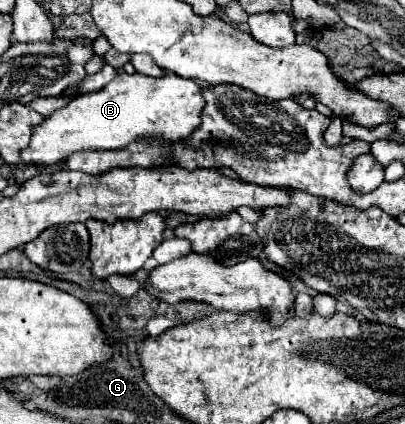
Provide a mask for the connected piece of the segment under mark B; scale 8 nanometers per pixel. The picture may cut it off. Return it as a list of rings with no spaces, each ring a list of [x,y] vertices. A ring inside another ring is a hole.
[[[118,74],[98,92],[80,94],[64,108],[34,126],[28,148],[22,150],[22,168],[56,166],[80,150],[122,150],[136,140],[178,142],[186,140],[200,126],[204,100],[200,86],[174,74],[150,78],[144,74]]]

